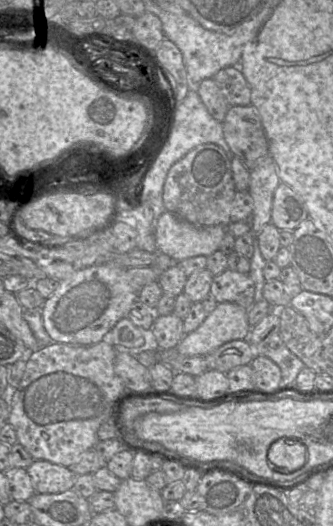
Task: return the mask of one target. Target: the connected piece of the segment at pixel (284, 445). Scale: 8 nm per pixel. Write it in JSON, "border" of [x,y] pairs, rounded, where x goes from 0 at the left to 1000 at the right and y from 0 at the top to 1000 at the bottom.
{"border":[[[841,833],[820,840],[802,861],[805,876],[844,899],[901,892],[919,878],[916,846],[880,833]]]}

